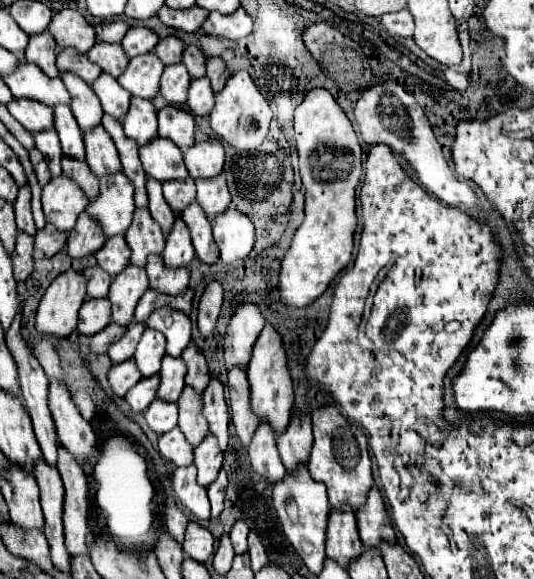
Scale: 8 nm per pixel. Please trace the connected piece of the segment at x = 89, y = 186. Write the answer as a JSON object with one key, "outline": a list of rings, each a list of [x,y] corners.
{"outline":[[[62,156],[62,172],[70,176],[76,184],[80,184],[90,200],[98,194],[98,178],[86,162],[78,162],[70,156]]]}

